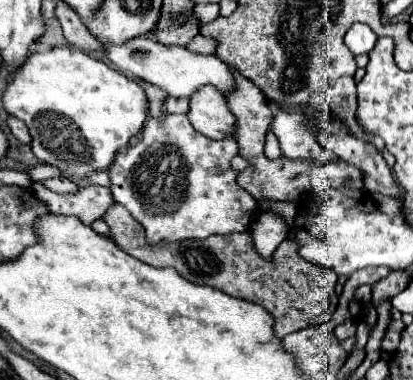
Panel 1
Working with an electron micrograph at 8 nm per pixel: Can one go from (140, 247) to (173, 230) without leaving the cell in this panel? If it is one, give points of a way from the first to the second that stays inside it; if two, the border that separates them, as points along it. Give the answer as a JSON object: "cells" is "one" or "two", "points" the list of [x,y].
{"cells":"two","points":[[117,203],[122,204],[142,224],[145,228],[147,239],[152,244],[204,239],[213,235],[249,231]]}

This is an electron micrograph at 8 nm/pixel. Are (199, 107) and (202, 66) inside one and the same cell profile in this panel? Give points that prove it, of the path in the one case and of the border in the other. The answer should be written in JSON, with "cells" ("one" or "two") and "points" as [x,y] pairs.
{"cells":"two","points":[[189,97],[192,97],[193,95],[197,94],[199,91],[201,91],[203,87],[213,87],[215,91],[219,92],[219,95],[228,98]]}

